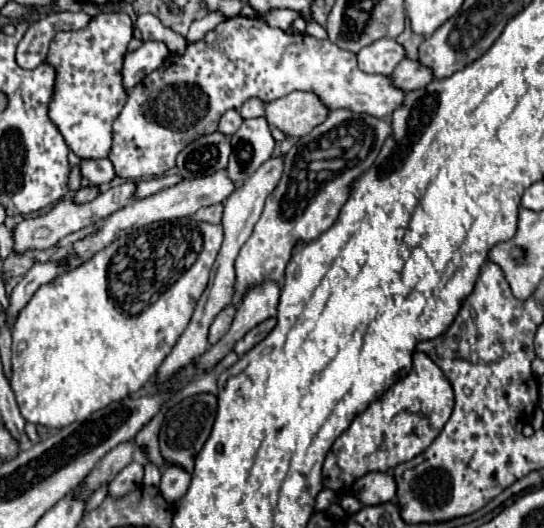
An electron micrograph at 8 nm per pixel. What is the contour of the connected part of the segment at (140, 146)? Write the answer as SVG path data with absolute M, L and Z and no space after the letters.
M228 17L222 23L218 23L204 39L196 43L188 43L186 51L182 55L170 53L164 63L148 73L140 83L130 87L126 91L126 105L118 119L114 121L114 143L110 151L110 161L114 163L116 175L122 179L138 179L138 177L150 177L150 175L162 175L176 167L176 155L196 141L202 135L214 133L216 123L224 111L240 109L244 101L256 97L262 103L270 103L274 99L280 99L296 89L310 91L318 95L318 99L330 109L348 109L354 113L366 113L378 119L388 119L388 115L400 107L400 99L404 99L404 91L392 87L390 77L386 75L368 75L358 69L356 53L344 51L340 47L332 49L328 53L328 47L334 47L334 43L312 39L304 33L288 35L282 29L270 27L260 17Z

